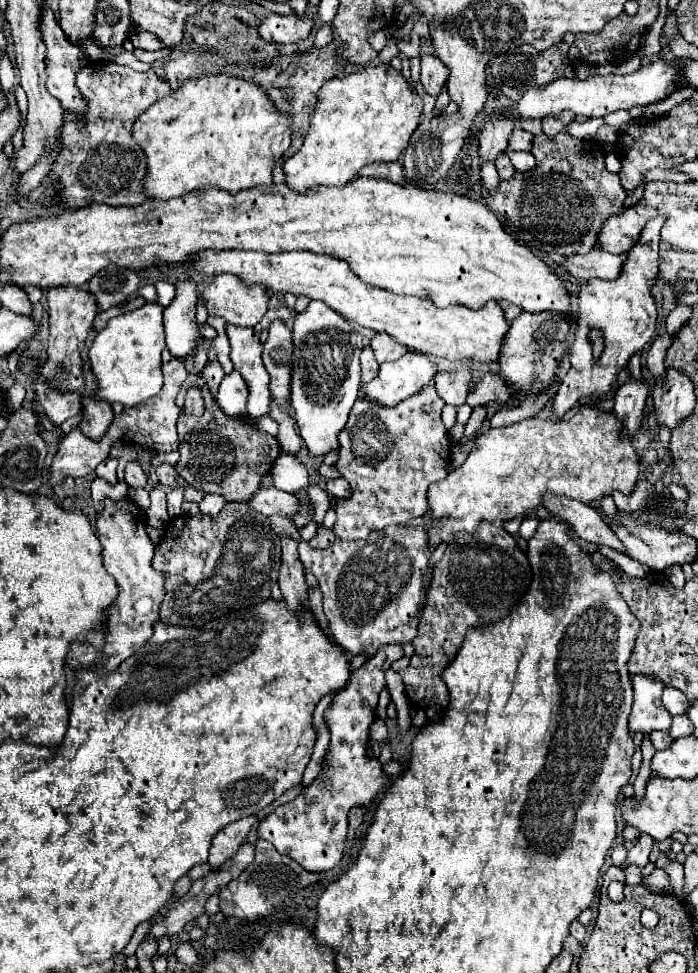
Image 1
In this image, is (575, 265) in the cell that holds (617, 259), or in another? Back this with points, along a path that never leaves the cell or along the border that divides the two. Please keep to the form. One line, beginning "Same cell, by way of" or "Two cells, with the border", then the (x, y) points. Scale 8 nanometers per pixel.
Same cell, by way of (596, 263)

